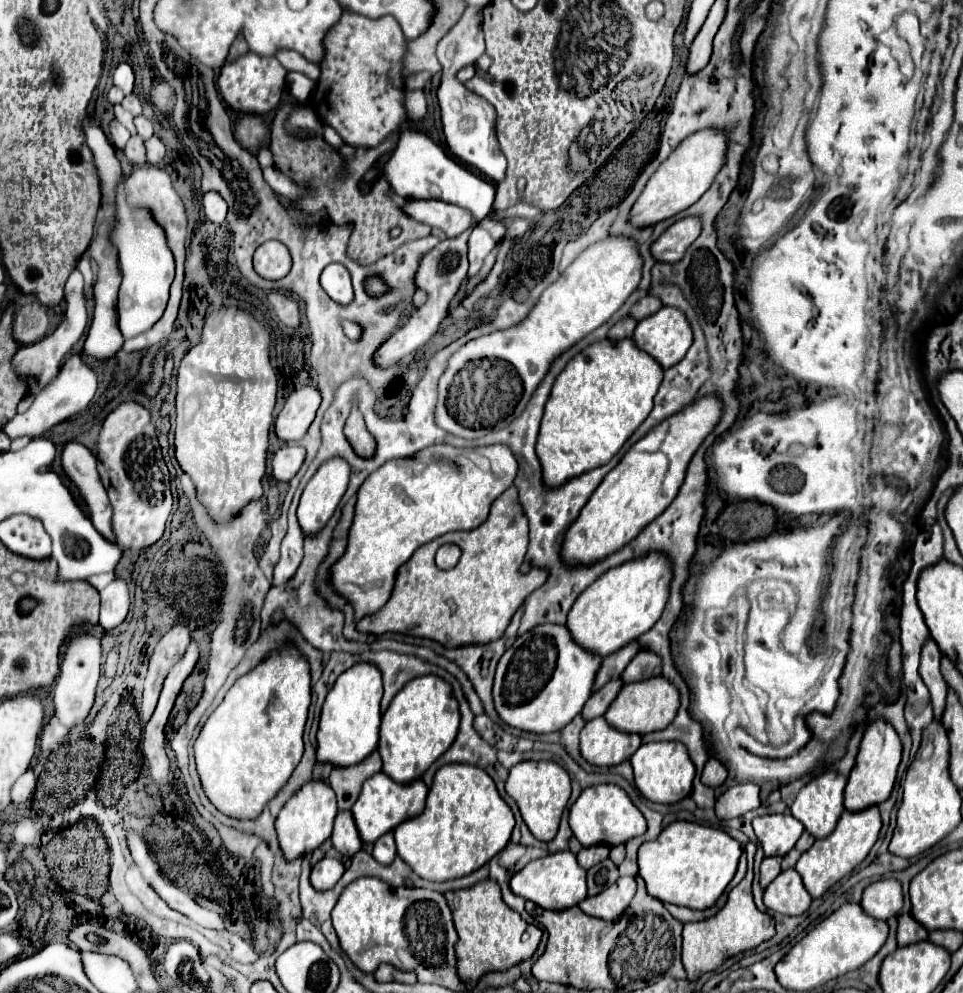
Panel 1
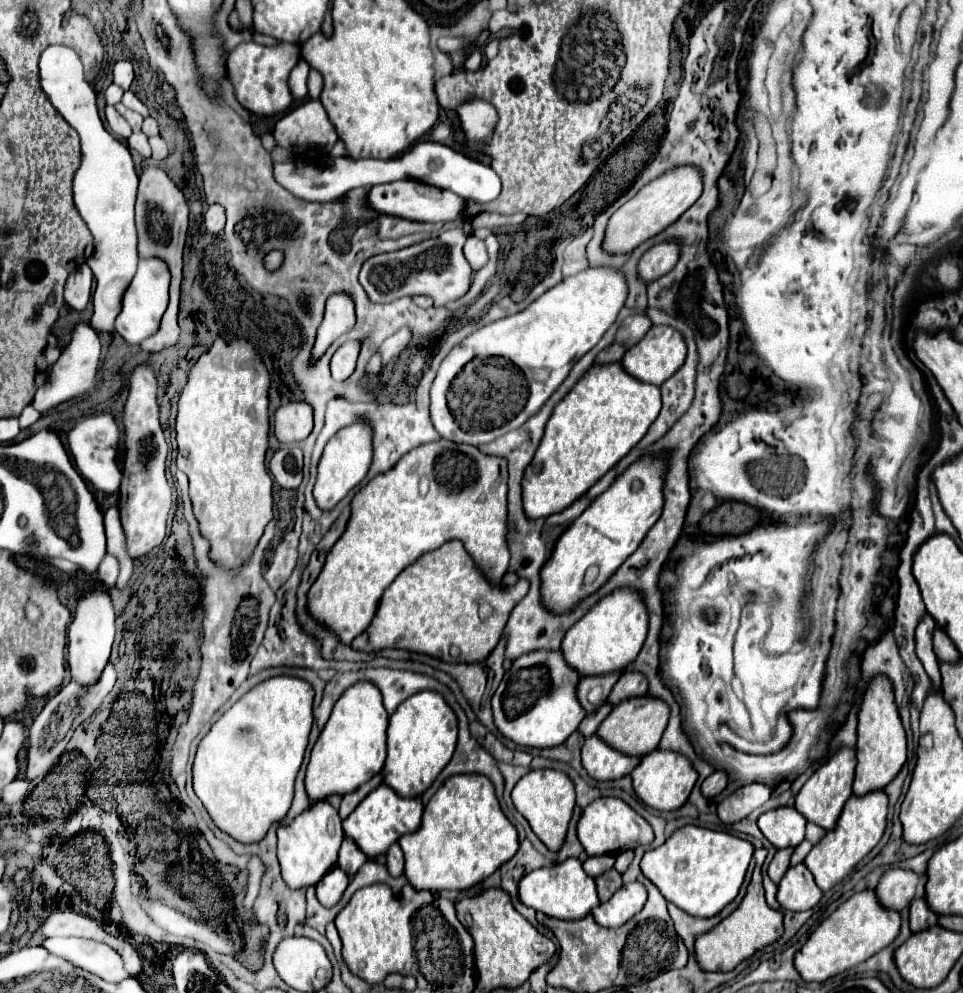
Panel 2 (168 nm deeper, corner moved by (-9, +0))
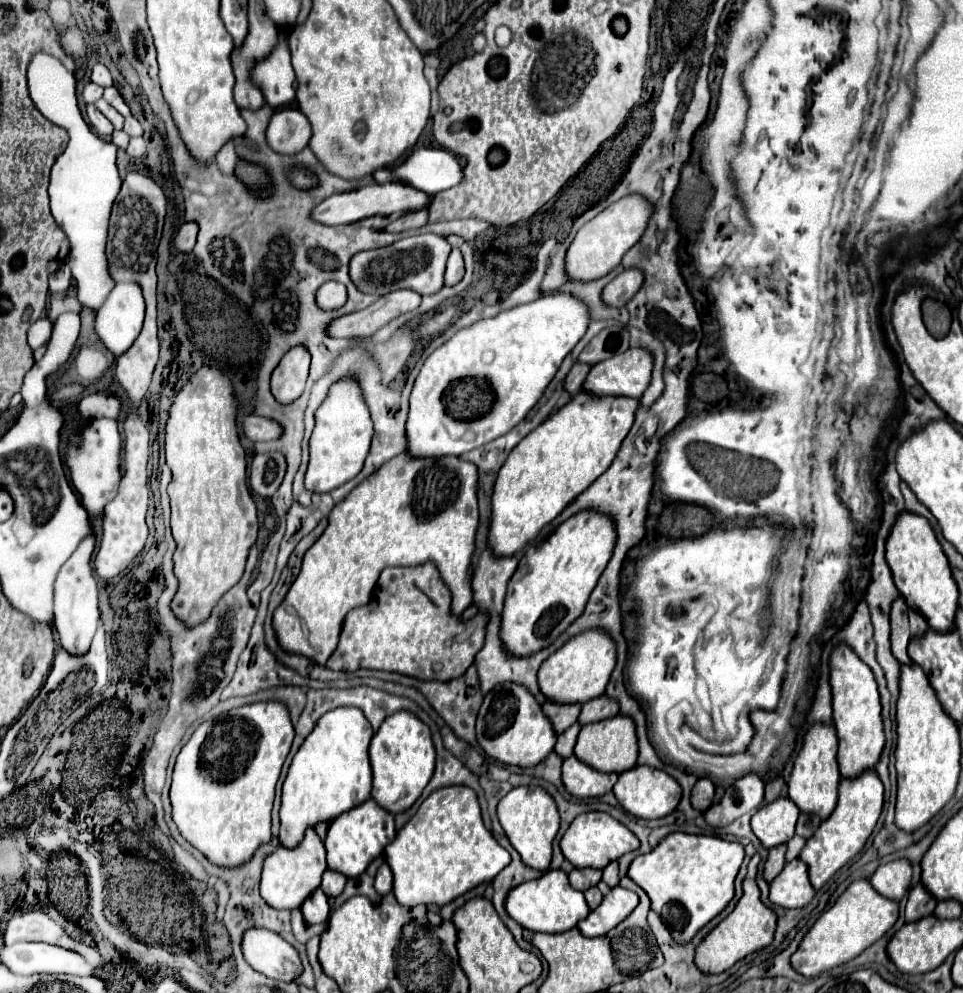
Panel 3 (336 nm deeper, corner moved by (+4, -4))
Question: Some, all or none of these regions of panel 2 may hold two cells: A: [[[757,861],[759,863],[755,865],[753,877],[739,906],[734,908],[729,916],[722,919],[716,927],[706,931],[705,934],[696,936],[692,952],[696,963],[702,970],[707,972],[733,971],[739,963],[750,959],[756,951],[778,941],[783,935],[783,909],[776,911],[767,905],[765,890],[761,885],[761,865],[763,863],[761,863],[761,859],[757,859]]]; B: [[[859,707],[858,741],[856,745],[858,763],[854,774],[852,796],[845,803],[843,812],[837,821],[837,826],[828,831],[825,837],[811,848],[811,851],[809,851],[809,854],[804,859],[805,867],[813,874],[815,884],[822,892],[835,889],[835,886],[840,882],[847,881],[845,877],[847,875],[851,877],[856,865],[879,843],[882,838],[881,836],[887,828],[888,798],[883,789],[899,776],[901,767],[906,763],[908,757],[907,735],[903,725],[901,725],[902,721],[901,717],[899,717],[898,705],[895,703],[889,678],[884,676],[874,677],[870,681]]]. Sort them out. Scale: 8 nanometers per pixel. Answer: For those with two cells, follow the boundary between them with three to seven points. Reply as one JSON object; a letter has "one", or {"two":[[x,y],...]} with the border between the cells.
{"A":"one","B":{"two":[[882,790],[877,789],[860,796],[852,796]]}}

